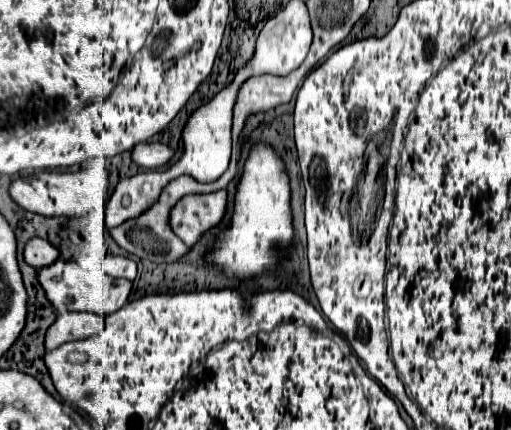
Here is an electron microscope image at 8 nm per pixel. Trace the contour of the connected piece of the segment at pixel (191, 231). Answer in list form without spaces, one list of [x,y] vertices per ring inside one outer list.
[[[226,190],[210,194],[190,194],[178,200],[168,216],[170,230],[188,246],[194,246],[198,238],[216,226],[226,208]]]

